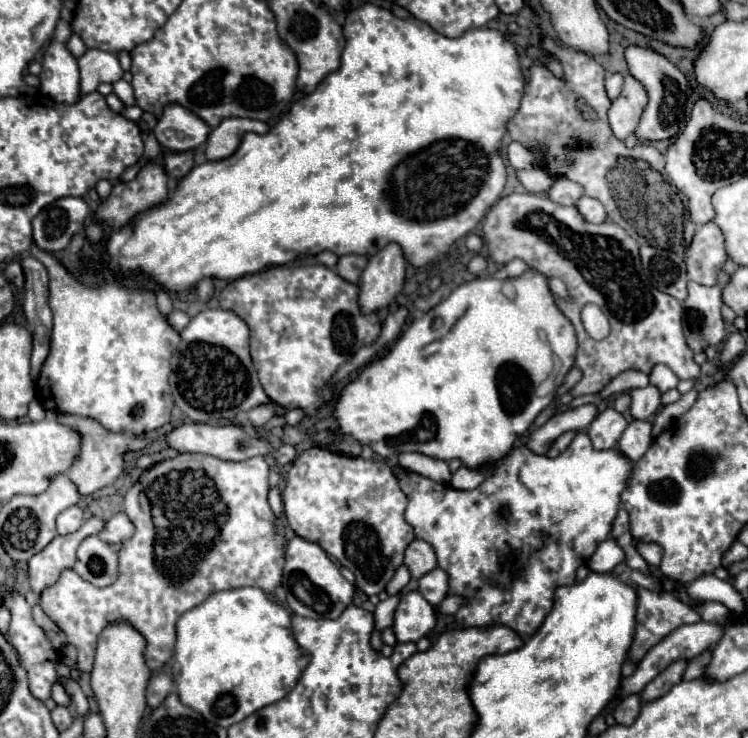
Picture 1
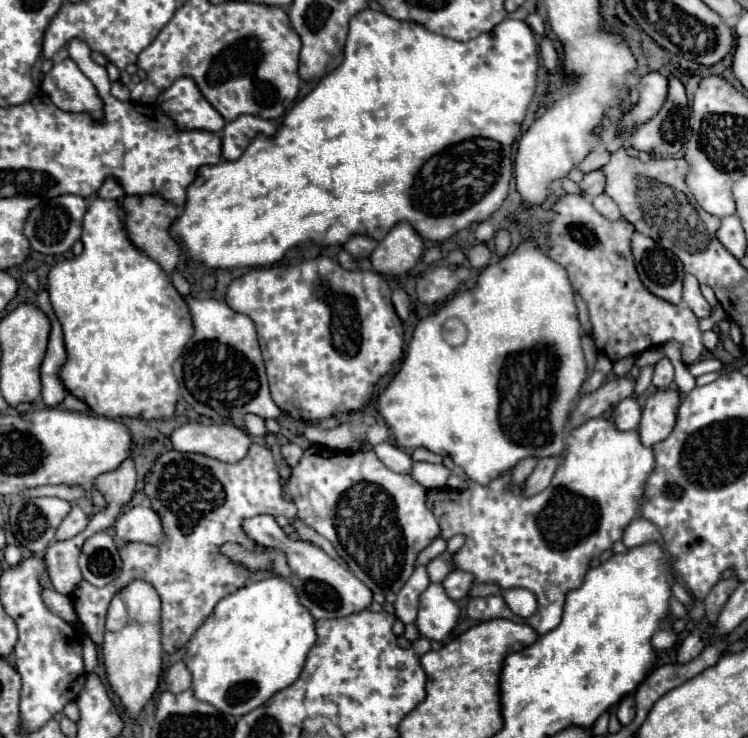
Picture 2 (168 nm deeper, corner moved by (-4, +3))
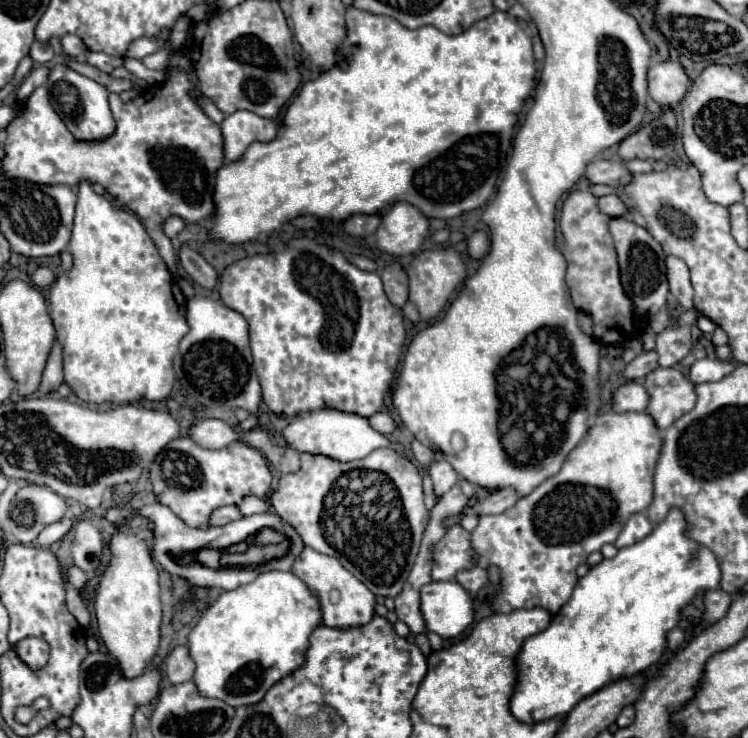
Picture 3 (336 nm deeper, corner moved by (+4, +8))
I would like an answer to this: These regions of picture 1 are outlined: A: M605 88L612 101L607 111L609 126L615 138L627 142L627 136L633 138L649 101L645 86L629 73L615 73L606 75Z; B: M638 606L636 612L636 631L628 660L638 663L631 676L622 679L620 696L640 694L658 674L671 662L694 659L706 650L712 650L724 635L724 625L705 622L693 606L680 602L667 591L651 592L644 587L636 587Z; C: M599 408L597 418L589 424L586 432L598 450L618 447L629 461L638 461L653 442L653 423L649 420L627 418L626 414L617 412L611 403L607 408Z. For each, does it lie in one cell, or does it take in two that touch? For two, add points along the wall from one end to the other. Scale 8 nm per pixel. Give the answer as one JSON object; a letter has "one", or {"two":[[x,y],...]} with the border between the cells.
{"A":{"two":[[624,75],[620,94],[612,101]]},"B":{"two":[[702,619],[676,627],[637,662]]},"C":{"two":[[629,420],[616,443],[617,446]]}}

